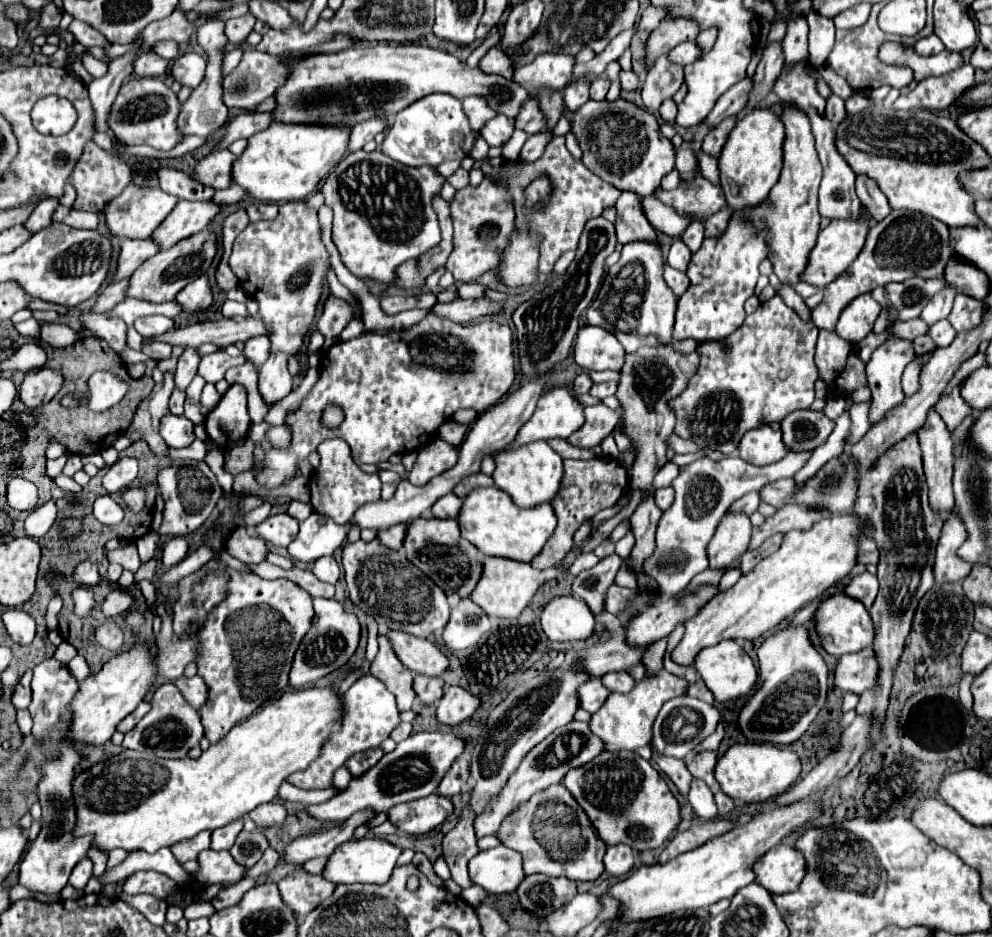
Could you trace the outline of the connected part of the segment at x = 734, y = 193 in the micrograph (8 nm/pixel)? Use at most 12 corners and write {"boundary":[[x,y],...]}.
{"boundary":[[772,109],[736,123],[718,159],[732,209],[758,205],[782,171]]}

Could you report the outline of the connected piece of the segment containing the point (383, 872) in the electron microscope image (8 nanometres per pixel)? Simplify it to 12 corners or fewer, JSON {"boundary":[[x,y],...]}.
{"boundary":[[380,837],[336,847],[322,871],[332,883],[384,885],[402,853]]}

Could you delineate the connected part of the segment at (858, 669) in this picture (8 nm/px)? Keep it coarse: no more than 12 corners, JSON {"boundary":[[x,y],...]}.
{"boundary":[[872,647],[840,657],[834,685],[856,695],[878,685]]}

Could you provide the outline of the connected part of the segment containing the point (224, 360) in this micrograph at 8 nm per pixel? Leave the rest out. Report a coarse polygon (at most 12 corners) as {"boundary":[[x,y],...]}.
{"boundary":[[224,351],[206,355],[200,361],[198,375],[208,383],[224,379],[230,367],[242,365],[241,357]]}

